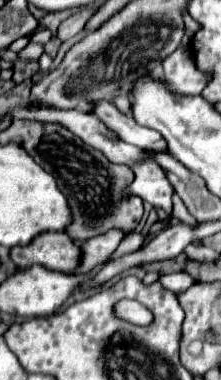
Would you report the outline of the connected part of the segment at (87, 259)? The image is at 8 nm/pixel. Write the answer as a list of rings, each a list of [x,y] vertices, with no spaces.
[[[113,228],[101,236],[95,236],[91,240],[87,240],[81,250],[83,250],[83,260],[81,260],[81,266],[77,268],[77,274],[81,272],[89,272],[91,268],[95,268],[97,264],[105,262],[113,252],[115,248],[119,246],[119,242],[125,238],[125,234],[119,230],[119,228]]]

